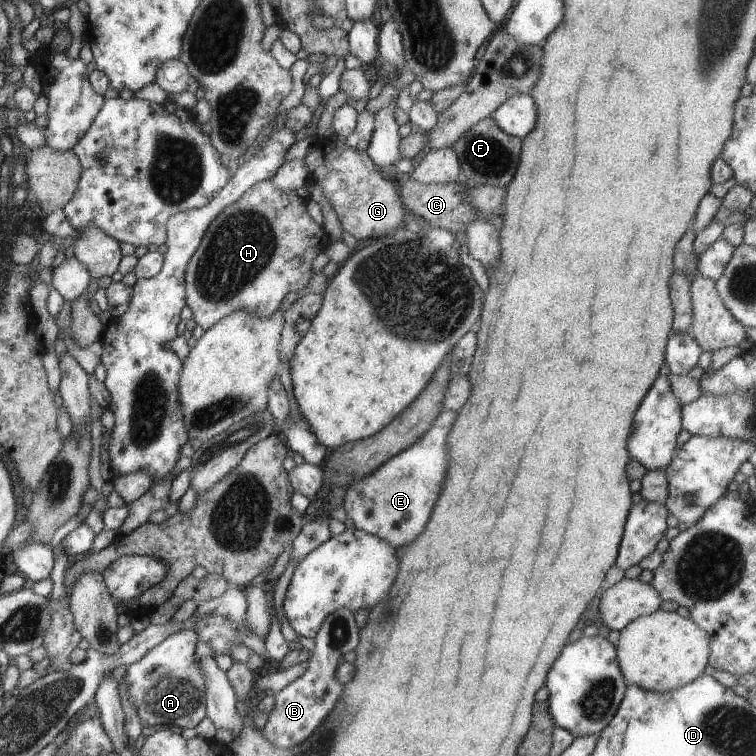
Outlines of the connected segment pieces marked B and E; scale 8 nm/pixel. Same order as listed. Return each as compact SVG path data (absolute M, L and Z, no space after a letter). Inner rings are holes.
M337 608L325 616L313 637L313 650L310 650L307 668L301 676L297 676L274 694L273 708L264 727L258 730L269 744L273 744L275 748L293 748L295 744L309 738L313 730L317 730L317 726L333 710L335 700L343 690L343 685L335 678L339 656L353 650L355 646L357 646L357 626L353 620L353 612L349 612L347 608Z
M440 411L421 438L383 462L375 472L346 486L342 508L354 528L389 542L393 548L411 542L423 530L445 476L445 436L453 418L453 412Z

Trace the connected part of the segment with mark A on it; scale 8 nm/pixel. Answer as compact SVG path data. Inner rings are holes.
M182 628L126 667L122 680L127 684L127 700L137 712L142 726L157 724L179 731L194 728L206 716L205 686L199 668L201 660L195 656L197 641L197 634L193 630Z

